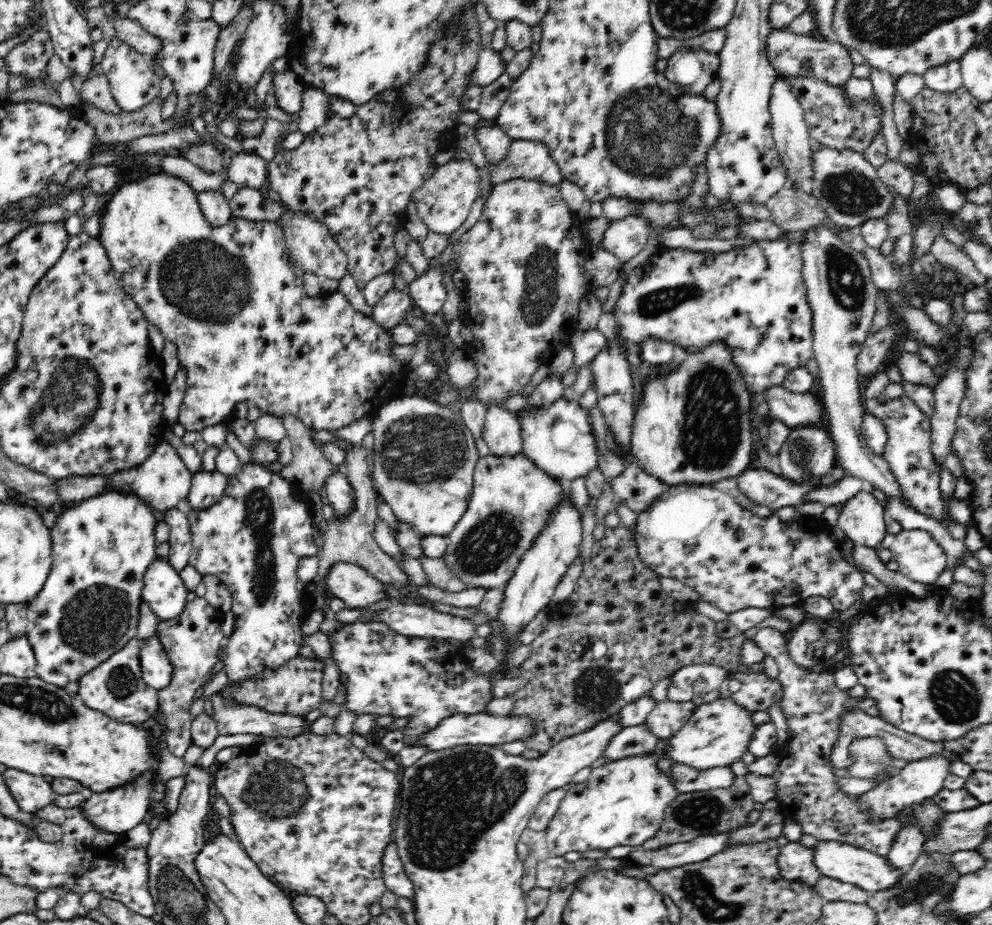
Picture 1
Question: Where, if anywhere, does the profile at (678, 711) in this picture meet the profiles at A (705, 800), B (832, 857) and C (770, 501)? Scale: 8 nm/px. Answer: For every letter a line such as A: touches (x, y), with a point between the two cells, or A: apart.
A: apart
B: apart
C: apart

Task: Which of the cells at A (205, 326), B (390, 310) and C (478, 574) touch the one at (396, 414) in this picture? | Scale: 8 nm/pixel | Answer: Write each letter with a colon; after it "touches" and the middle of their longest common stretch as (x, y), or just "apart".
A: touches (383, 403)
B: apart
C: touches (467, 498)

